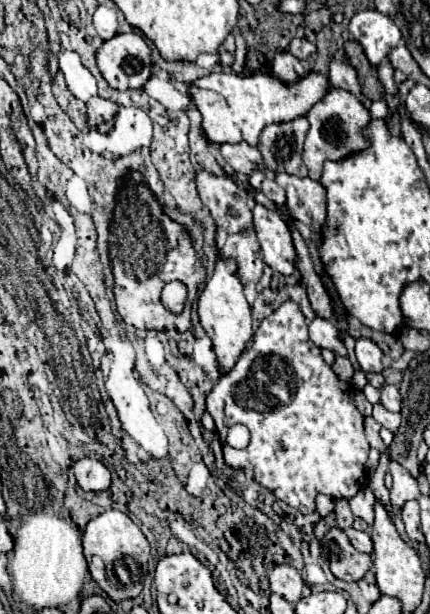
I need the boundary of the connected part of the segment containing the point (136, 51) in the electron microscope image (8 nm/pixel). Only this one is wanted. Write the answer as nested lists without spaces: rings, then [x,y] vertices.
[[[136,33],[114,35],[98,49],[96,61],[104,79],[120,91],[144,87],[150,79],[152,49]]]

